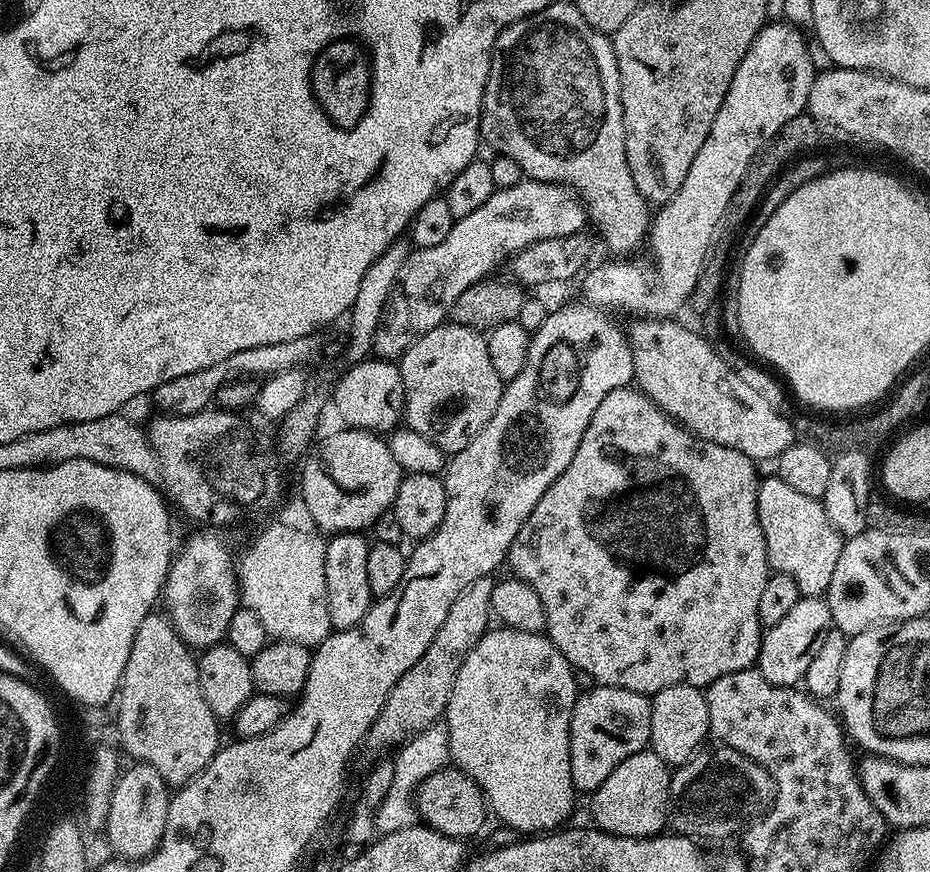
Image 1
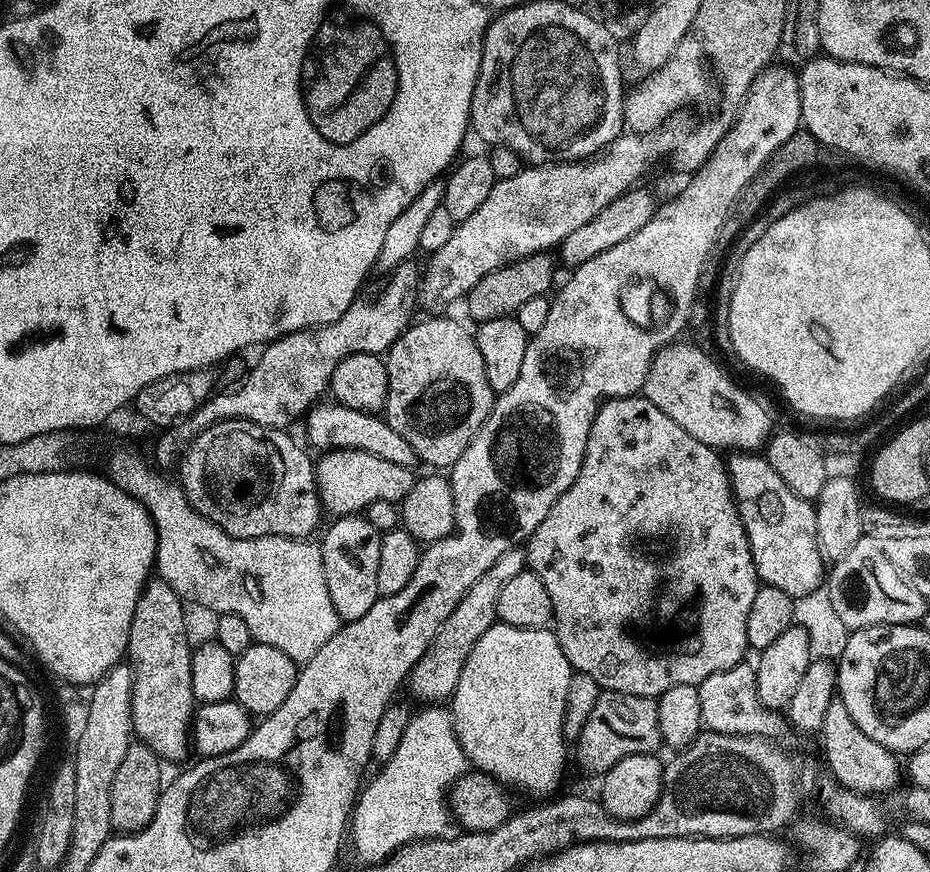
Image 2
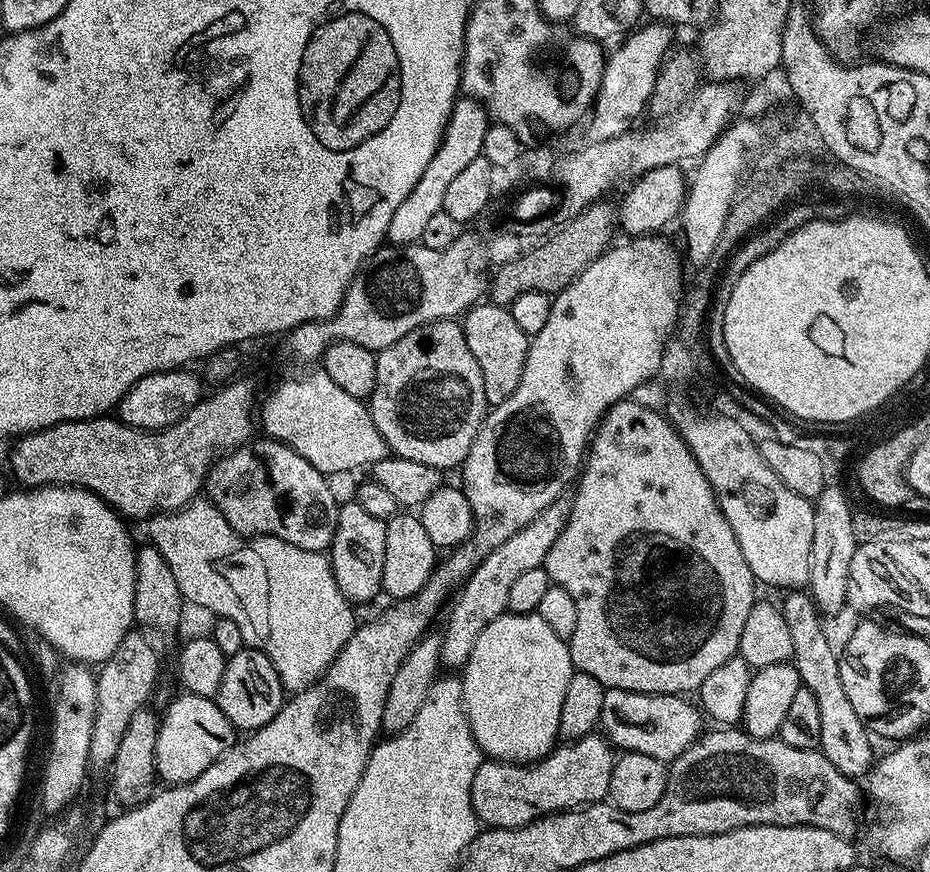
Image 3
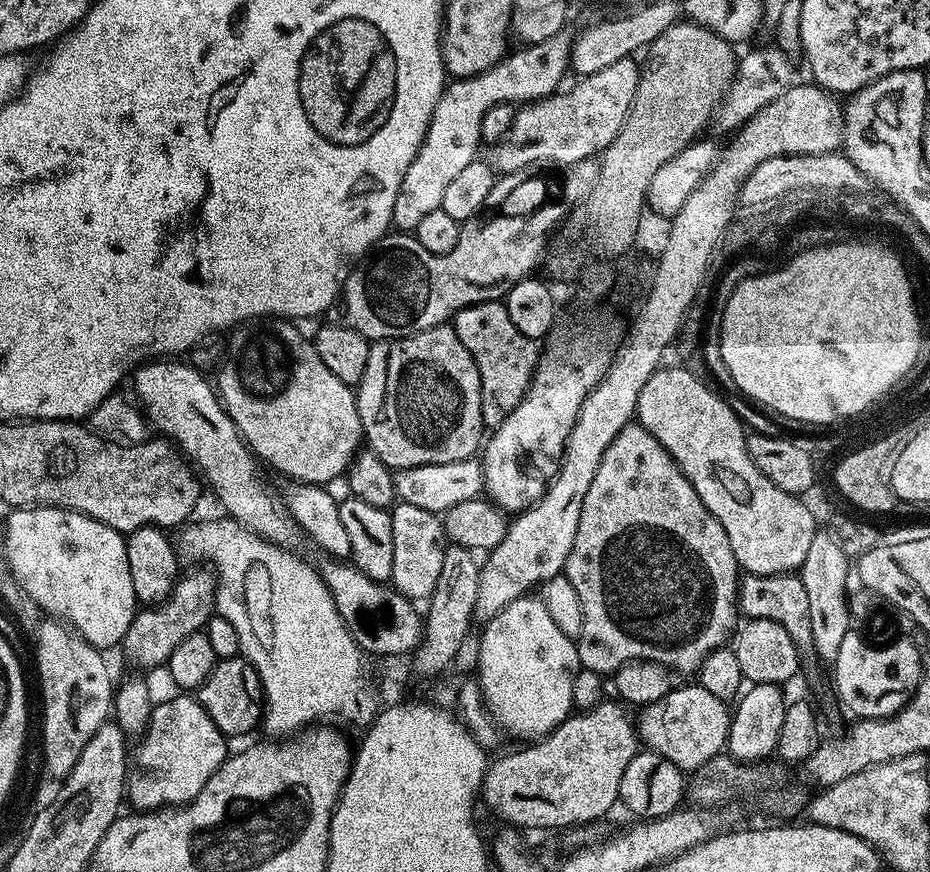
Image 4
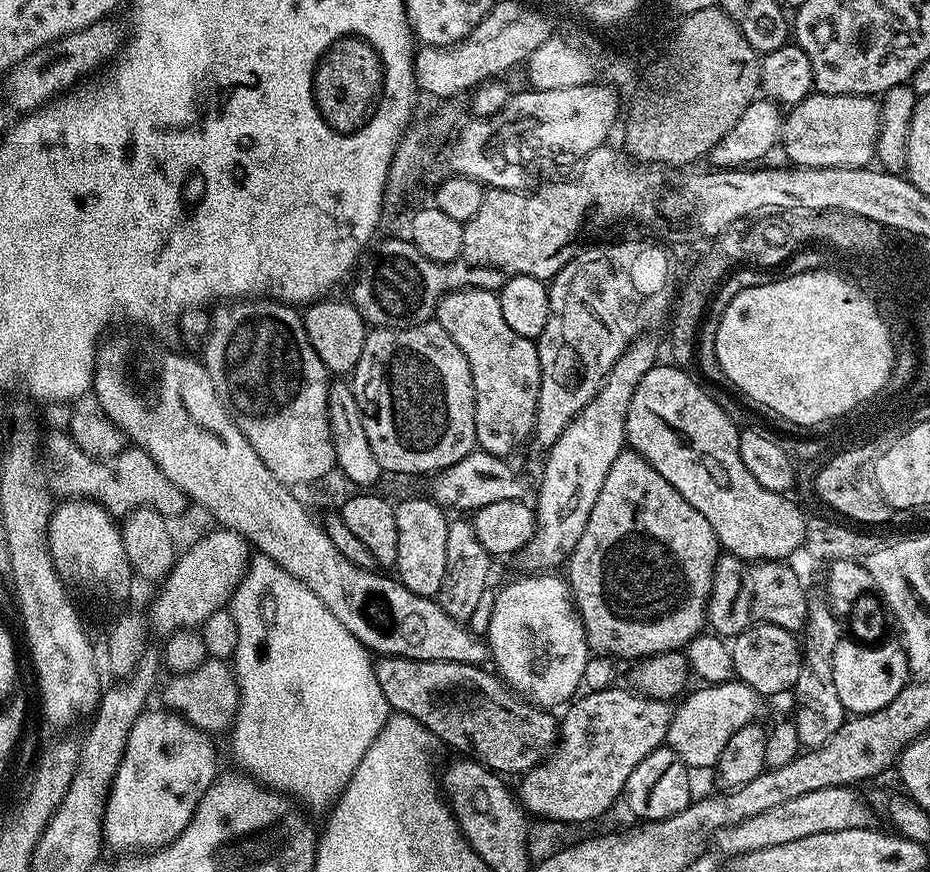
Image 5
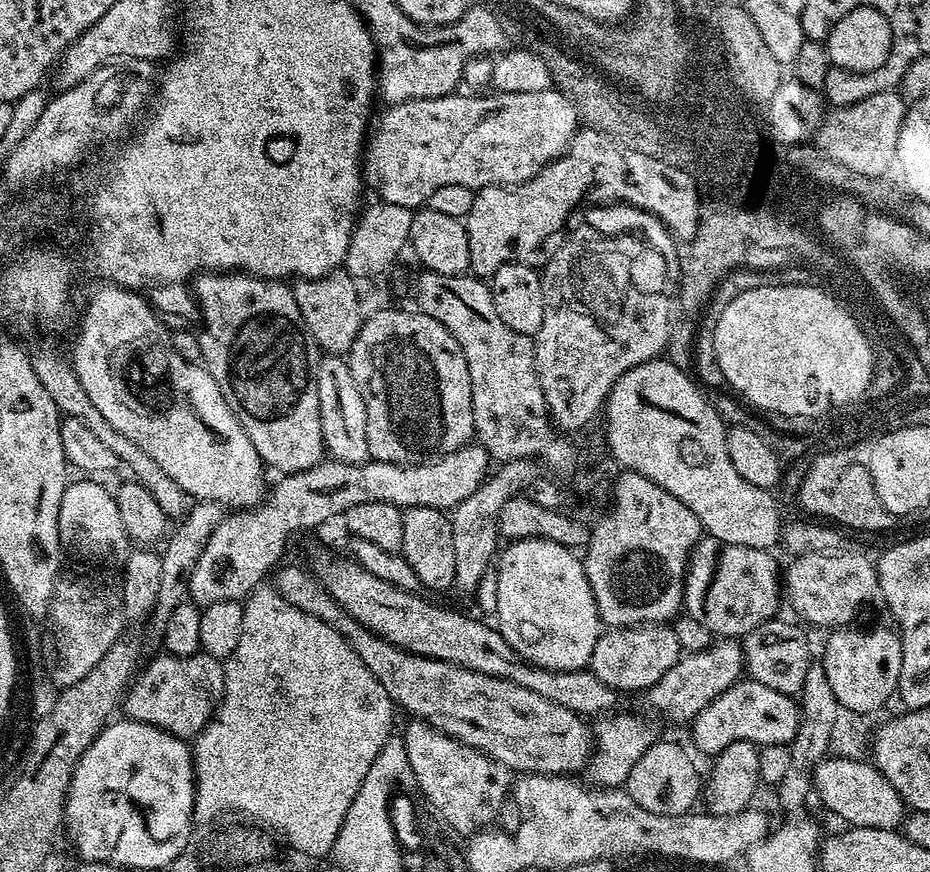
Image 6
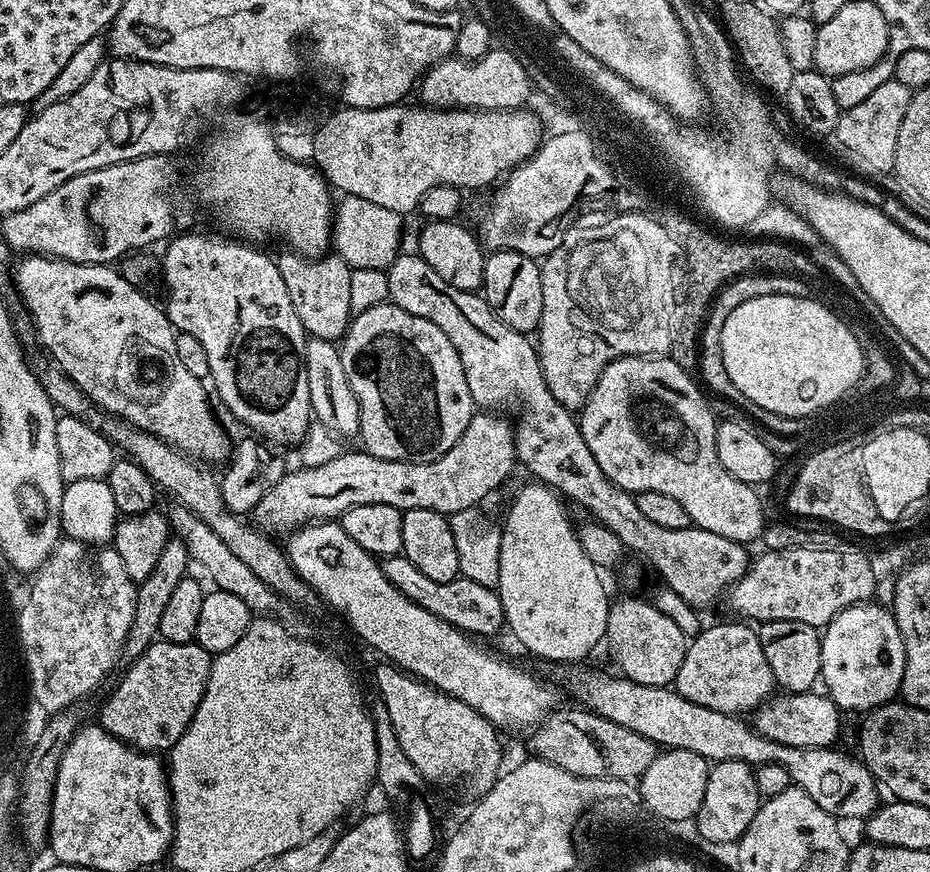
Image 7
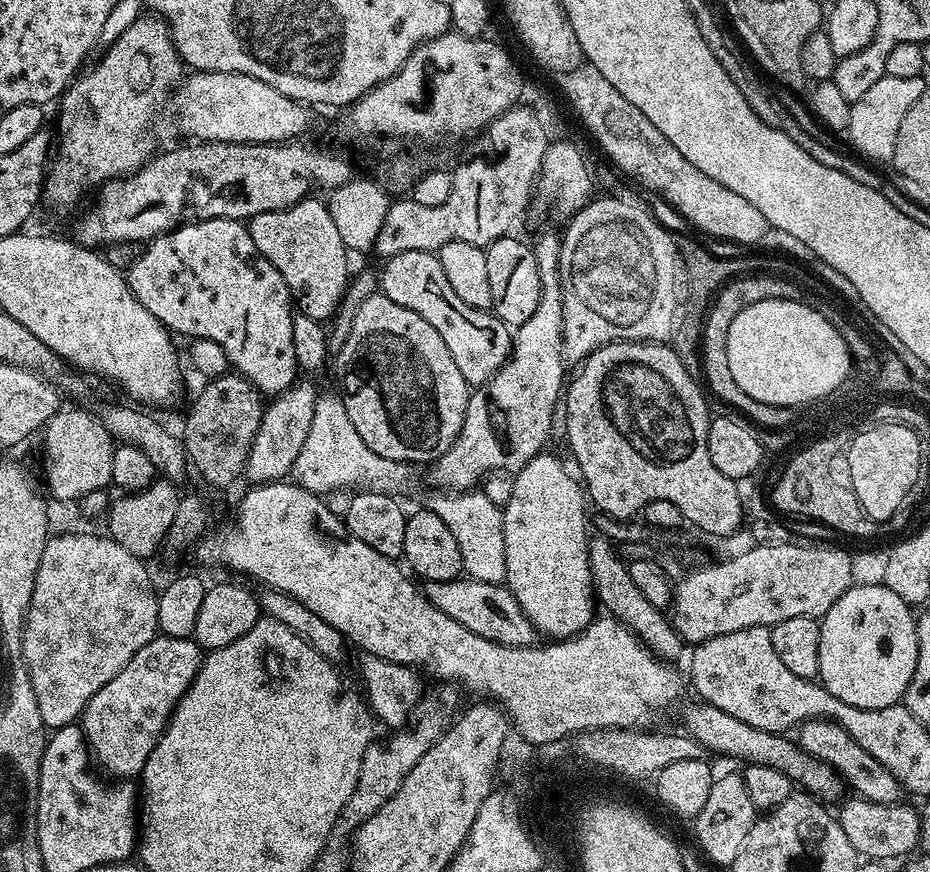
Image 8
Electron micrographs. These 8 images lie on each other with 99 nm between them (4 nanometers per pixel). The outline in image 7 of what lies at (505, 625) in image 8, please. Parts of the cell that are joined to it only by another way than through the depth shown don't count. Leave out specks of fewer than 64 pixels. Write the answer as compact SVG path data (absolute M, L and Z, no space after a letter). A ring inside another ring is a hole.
M403 554L383 557L382 567L388 581L399 592L406 594L406 598L410 598L410 602L414 602L418 606L422 606L422 610L450 622L450 626L454 626L459 632L465 633L469 637L492 636L499 628L505 627L504 607L496 588L482 586L481 583L469 580L464 575L459 575L450 582L433 582L428 575L422 574L422 570L418 570L418 566L414 566L414 562L410 562L410 558L406 558Z

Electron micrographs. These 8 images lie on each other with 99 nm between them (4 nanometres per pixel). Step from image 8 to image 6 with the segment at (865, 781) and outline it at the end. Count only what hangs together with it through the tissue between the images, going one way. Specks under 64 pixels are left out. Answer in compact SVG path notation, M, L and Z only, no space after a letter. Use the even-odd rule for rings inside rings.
M741 678L731 684L721 696L716 696L714 702L706 706L706 710L698 713L695 720L691 721L690 728L697 750L712 758L739 740L757 746L791 745L792 739L801 735L802 713L799 703L793 697L778 690L770 690L770 686L762 686L762 682L757 680Z

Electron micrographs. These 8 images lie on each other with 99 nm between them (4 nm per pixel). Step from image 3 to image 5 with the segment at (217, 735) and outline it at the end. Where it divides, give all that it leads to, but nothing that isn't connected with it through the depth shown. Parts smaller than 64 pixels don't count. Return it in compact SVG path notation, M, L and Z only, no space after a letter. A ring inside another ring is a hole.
M145 710L138 718L138 722L134 722L134 730L130 730L130 738L126 742L126 752L118 766L118 772L114 774L112 789L108 792L108 799L104 801L104 818L102 821L104 825L104 844L107 847L117 848L120 854L147 854L157 848L166 847L170 842L174 842L174 838L178 838L182 834L182 830L186 830L198 802L206 794L209 786L218 778L218 771L216 772L216 748L212 745L213 737L209 733L195 728L189 720L183 720L176 712L167 710L152 711Z

